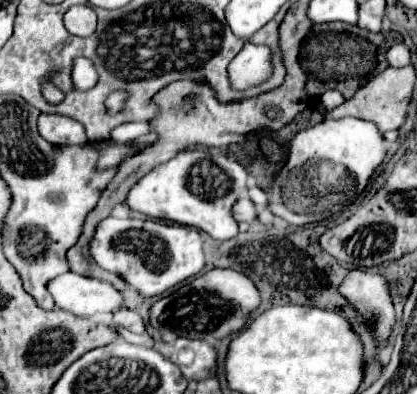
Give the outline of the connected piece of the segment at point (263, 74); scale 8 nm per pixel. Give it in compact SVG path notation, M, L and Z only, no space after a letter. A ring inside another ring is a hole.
M245 44L229 64L229 82L233 90L247 90L259 86L271 76L271 48L263 44Z

